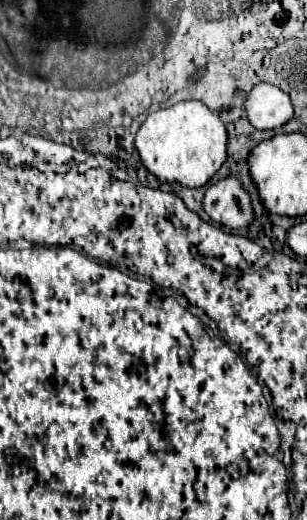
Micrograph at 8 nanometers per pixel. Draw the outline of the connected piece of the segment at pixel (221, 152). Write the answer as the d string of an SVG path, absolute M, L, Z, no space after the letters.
M183 101L151 113L137 131L135 147L143 165L159 181L203 187L227 159L227 129L221 117L203 101Z

